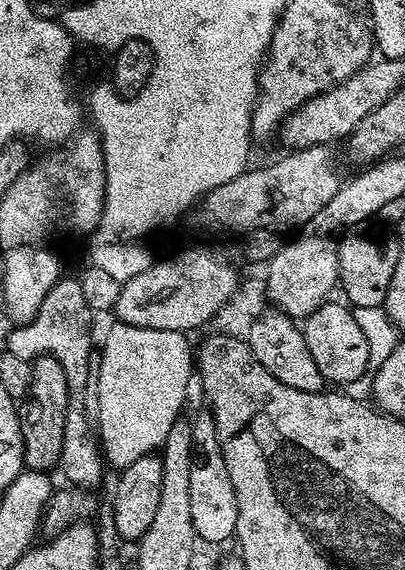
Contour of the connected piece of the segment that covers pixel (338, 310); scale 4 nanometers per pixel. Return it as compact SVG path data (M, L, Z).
M336 299L325 301L306 318L302 330L310 355L318 371L322 371L325 382L332 384L333 381L336 384L333 386L344 387L364 373L368 362L366 335L364 329L358 327L358 319L354 319L352 309L347 304L339 305Z

